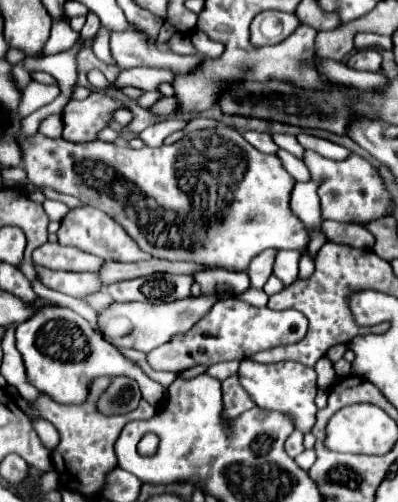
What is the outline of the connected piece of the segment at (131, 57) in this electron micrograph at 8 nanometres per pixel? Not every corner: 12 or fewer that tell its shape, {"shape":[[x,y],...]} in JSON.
{"shape":[[110,31],[116,65],[192,71],[200,57],[162,51],[140,33]]}

